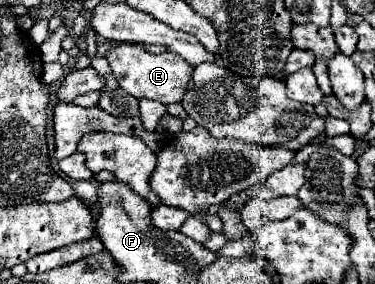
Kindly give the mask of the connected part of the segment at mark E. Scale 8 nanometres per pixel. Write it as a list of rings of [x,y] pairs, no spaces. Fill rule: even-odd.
[[[121,43],[117,47],[111,49],[111,53],[107,55],[107,61],[113,69],[113,75],[117,79],[117,83],[131,93],[133,97],[147,97],[159,103],[179,103],[183,99],[183,95],[187,93],[187,85],[191,81],[193,75],[193,67],[187,65],[187,61],[179,55],[173,53],[161,53],[161,55],[151,55],[147,51],[143,51],[139,45],[129,45],[129,43]]]

